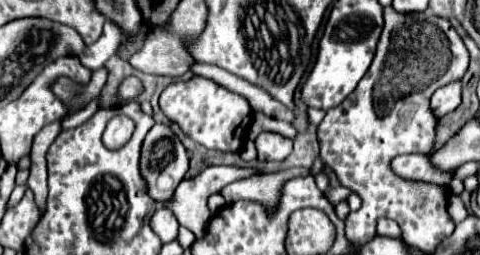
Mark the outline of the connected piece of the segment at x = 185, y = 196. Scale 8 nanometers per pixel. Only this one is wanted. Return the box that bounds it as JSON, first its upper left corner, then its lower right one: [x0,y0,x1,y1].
[158,165,256,239]

